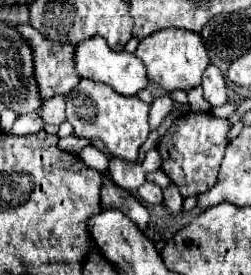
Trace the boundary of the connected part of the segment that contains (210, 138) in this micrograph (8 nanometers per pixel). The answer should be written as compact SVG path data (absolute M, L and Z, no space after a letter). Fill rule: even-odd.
M202 112L194 116L184 114L178 120L174 120L166 136L160 140L158 150L162 156L162 170L178 186L184 198L198 196L216 184L220 164L228 146L230 128L232 124L228 118L216 118L210 112Z

